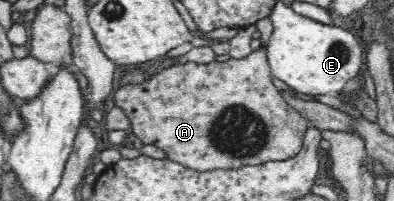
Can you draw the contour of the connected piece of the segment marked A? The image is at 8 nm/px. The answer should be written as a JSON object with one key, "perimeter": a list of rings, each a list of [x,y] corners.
{"perimeter":[[[261,46],[244,60],[230,59],[209,64],[186,62],[161,68],[145,81],[124,84],[116,89],[113,100],[130,117],[132,136],[136,141],[158,145],[168,153],[168,159],[184,163],[194,170],[240,168],[266,161],[285,161],[301,151],[305,132],[311,124],[288,104],[282,90],[274,86],[272,75],[266,47]]]}

